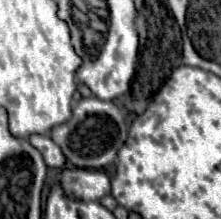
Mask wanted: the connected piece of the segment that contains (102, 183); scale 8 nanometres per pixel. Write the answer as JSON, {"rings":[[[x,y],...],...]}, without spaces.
{"rings":[[[64,169],[60,173],[60,187],[66,197],[82,201],[98,201],[110,193],[110,179],[96,169]]]}

